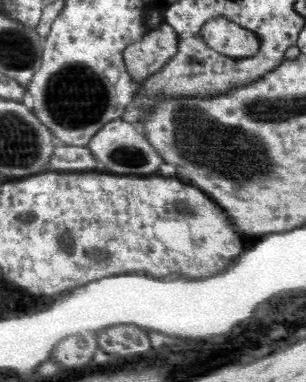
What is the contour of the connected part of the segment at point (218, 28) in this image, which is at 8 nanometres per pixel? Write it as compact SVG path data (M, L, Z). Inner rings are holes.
M224 16L208 20L202 26L200 35L206 45L229 57L254 56L260 48L256 35Z

